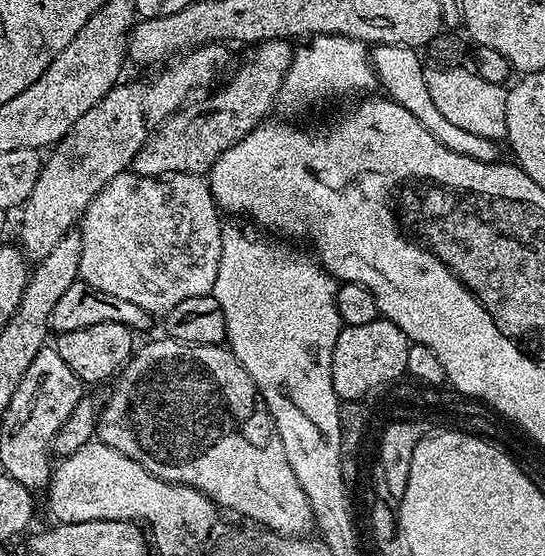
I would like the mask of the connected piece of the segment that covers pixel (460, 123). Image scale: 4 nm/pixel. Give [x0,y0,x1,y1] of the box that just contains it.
[426,64,508,140]

